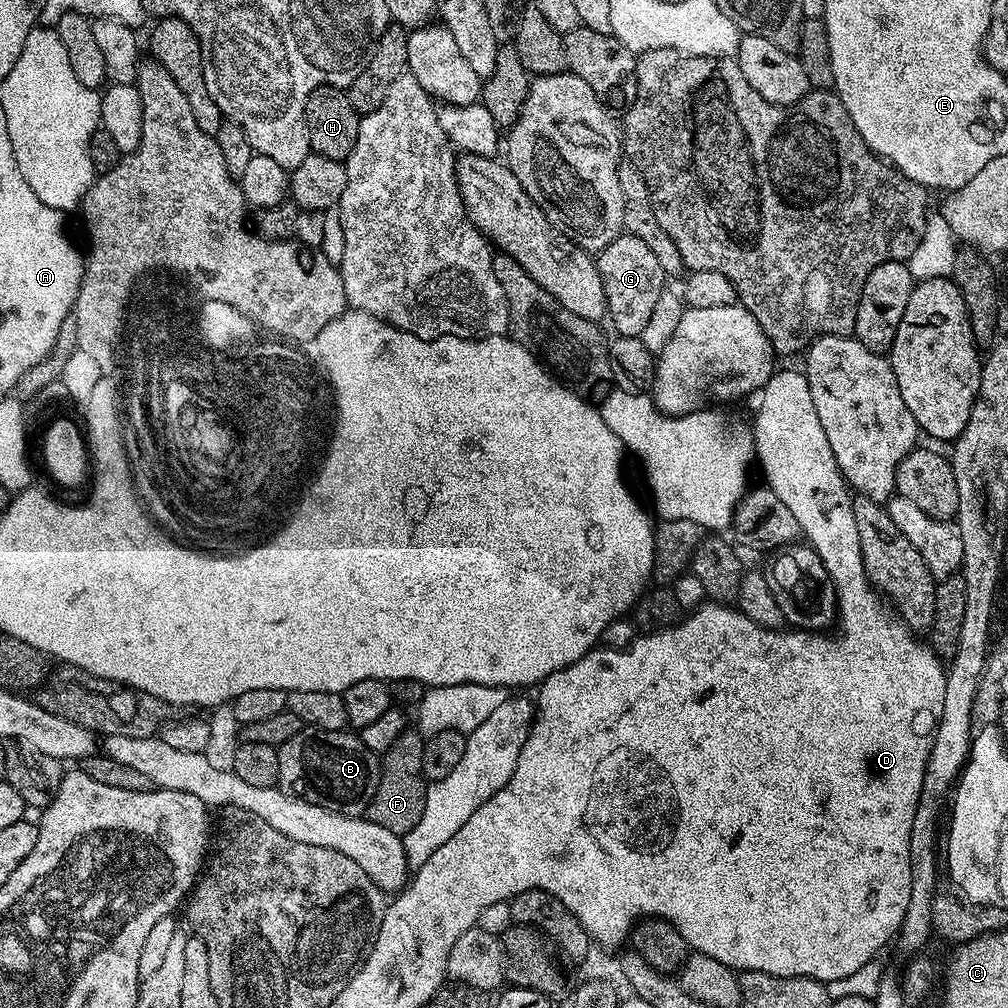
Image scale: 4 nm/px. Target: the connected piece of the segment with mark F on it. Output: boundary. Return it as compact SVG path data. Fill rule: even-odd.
M406 730L390 746L390 750L382 753L380 781L378 790L374 790L374 798L370 798L370 806L366 818L396 836L403 837L405 832L418 826L418 818L422 818L422 810L426 806L426 790L428 784L422 770L422 750L425 737L415 730Z

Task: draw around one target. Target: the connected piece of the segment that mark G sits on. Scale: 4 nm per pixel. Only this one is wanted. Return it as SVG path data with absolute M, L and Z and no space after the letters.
M622 234L600 251L595 261L606 294L607 319L612 320L616 327L615 335L620 338L638 338L642 330L646 330L646 322L650 322L650 314L666 290L666 274L662 266L658 266L658 258L654 258L650 246L646 246L642 238Z

